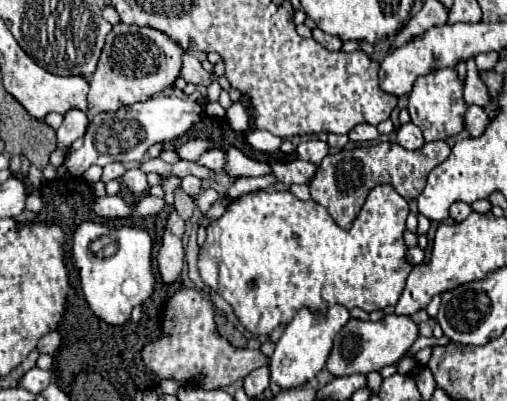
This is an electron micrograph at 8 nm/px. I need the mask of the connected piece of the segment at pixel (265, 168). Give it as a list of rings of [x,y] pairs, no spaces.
[[[229,148],[225,152],[225,172],[231,178],[243,178],[243,176],[265,176],[271,172],[271,168],[265,162],[257,162],[257,160],[247,158],[237,148]]]

